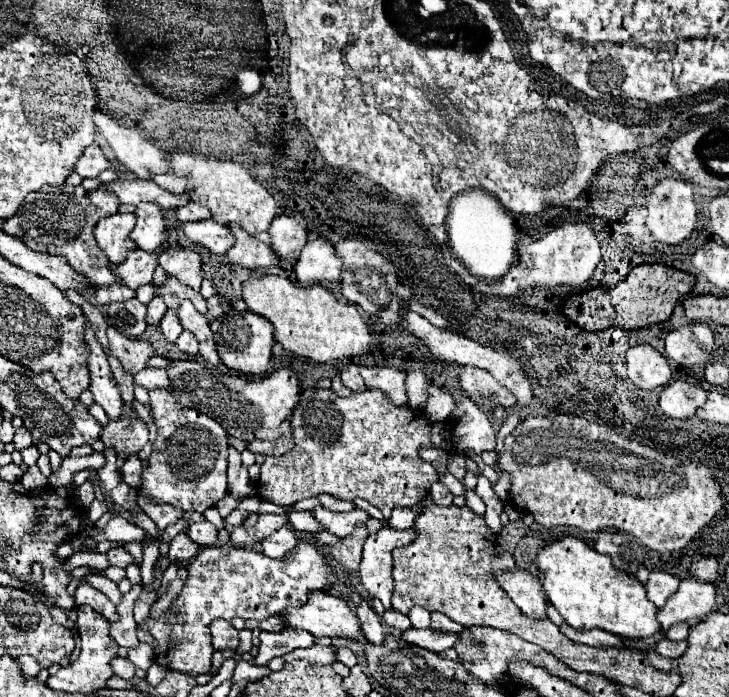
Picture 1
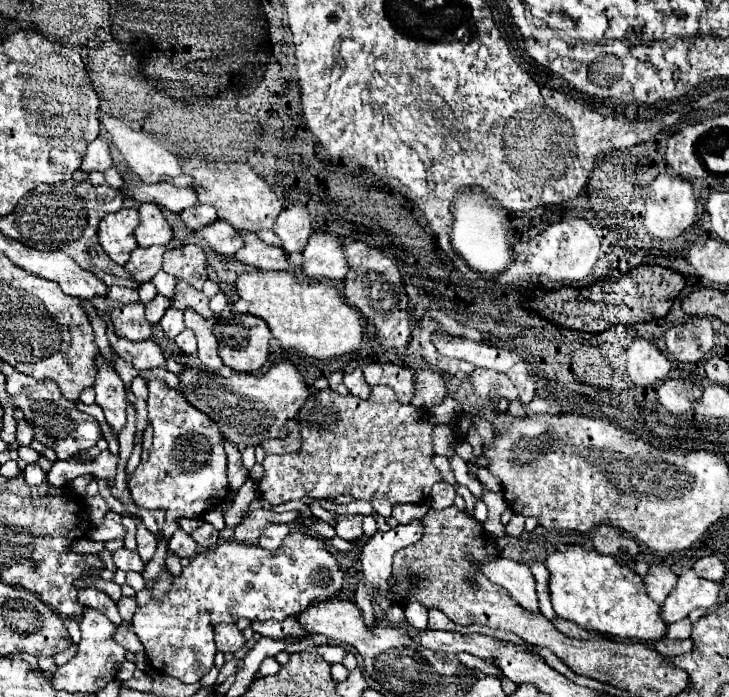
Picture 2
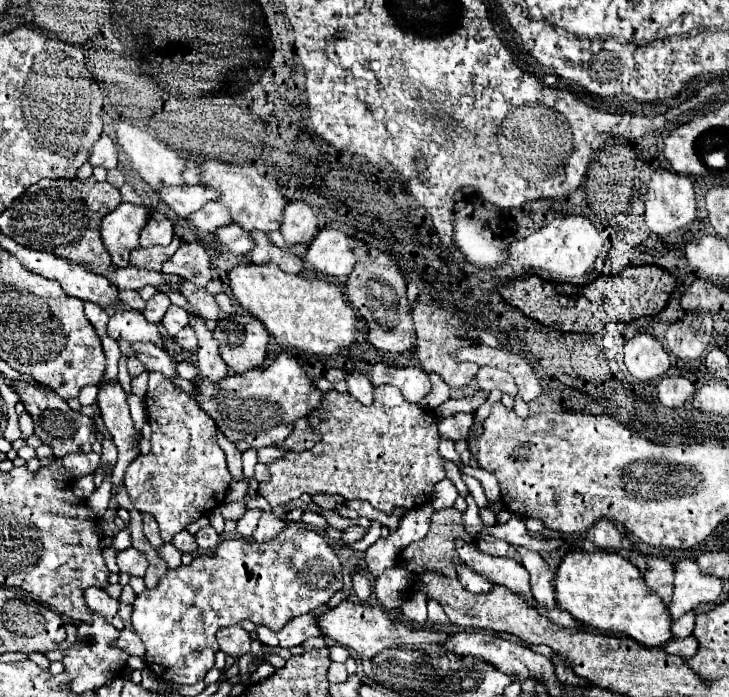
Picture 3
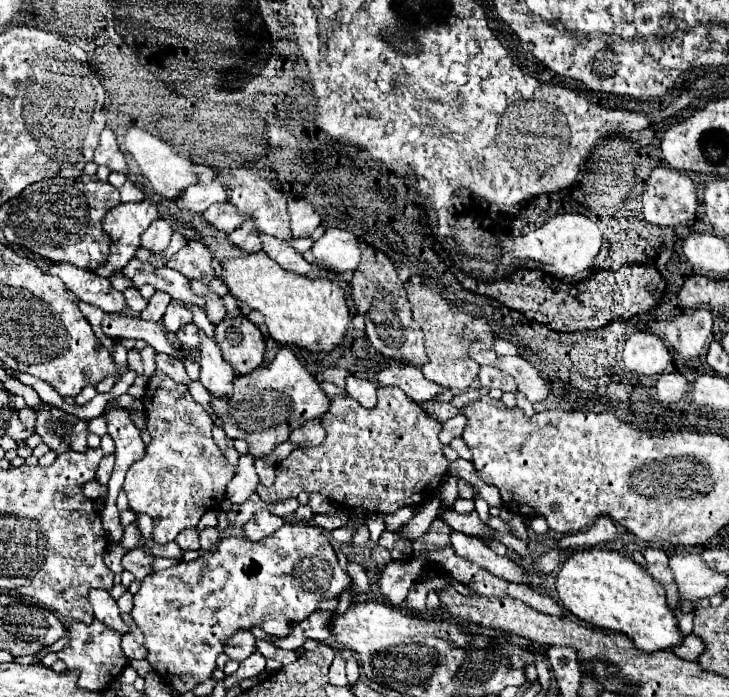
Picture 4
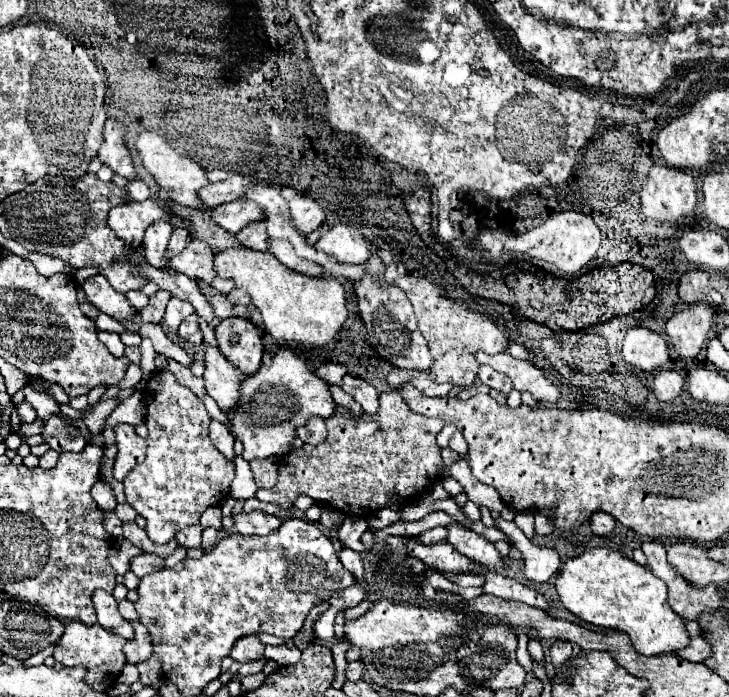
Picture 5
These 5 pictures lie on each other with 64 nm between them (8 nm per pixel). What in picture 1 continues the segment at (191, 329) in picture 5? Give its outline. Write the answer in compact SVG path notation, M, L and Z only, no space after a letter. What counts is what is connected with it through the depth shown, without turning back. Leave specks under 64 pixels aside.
M184 330L184 332L178 336L176 346L178 346L182 352L186 352L186 354L198 354L198 344L196 344L192 332L188 332L188 330Z

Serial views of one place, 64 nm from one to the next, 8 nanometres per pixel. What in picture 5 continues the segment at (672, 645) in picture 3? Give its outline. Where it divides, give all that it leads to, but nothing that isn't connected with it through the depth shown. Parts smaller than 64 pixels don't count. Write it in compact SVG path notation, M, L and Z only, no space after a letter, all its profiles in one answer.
M696 636L696 638L692 638L688 648L678 650L676 654L690 662L704 662L704 660L708 660L708 656L712 656L712 650L710 650L710 644L702 636Z

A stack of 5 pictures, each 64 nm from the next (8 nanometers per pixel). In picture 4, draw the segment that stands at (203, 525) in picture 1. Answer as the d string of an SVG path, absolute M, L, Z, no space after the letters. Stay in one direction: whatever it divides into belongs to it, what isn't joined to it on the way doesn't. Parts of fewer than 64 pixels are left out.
M206 528L206 530L202 530L202 532L200 532L200 546L202 546L202 550L206 552L206 550L214 548L214 544L218 542L218 538L220 538L220 534L218 534L216 528Z

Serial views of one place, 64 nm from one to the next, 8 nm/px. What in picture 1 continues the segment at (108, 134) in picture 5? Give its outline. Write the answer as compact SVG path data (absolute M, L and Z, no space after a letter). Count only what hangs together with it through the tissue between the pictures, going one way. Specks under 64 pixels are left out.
M92 142L92 144L84 150L84 154L80 156L80 160L78 160L78 164L76 164L74 170L76 170L80 176L90 178L90 176L98 176L98 174L104 172L106 168L110 168L108 158L104 156L102 148L100 148L96 142Z

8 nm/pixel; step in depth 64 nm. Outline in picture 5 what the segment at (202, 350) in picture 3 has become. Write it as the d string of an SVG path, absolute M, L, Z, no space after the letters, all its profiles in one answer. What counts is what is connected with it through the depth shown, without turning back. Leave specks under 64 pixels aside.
M206 348L206 372L204 384L208 394L216 400L222 412L236 408L240 400L240 384L236 368L218 352L218 348Z

